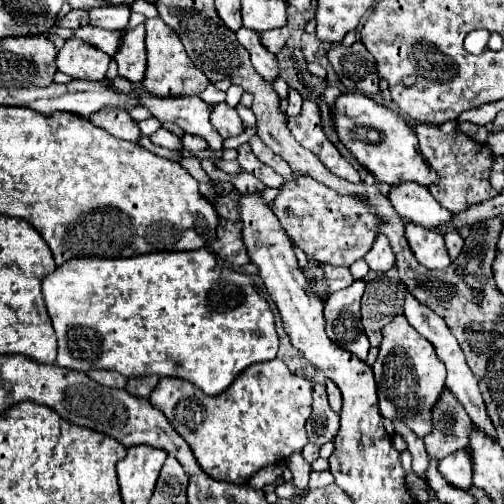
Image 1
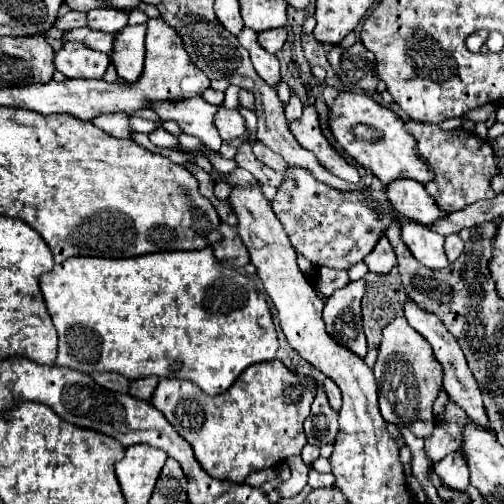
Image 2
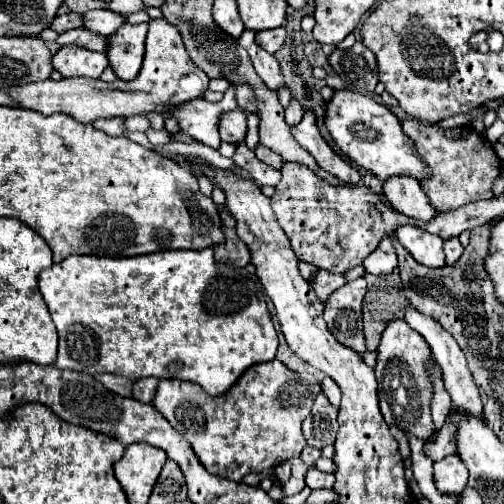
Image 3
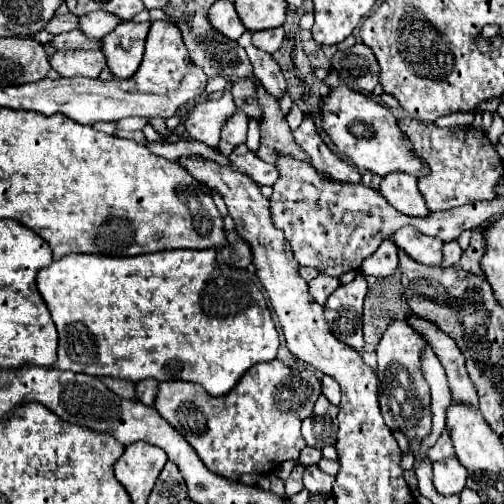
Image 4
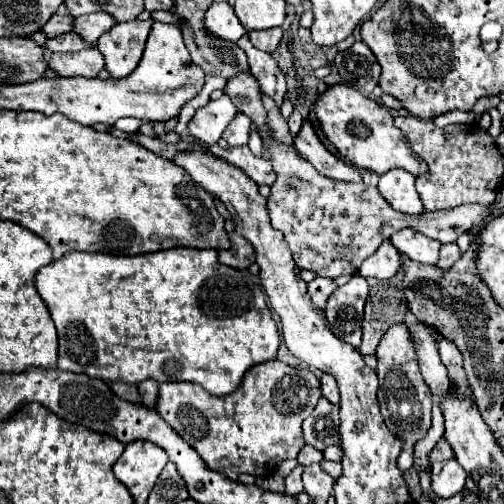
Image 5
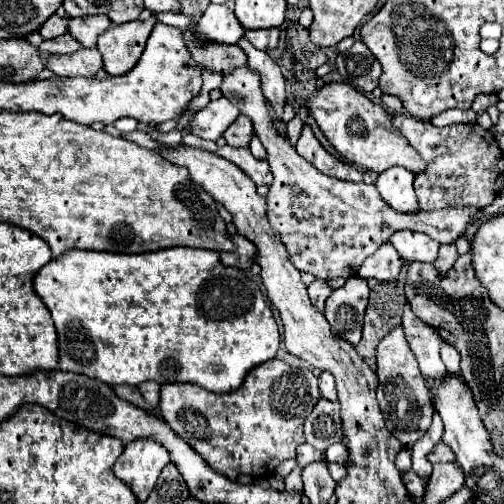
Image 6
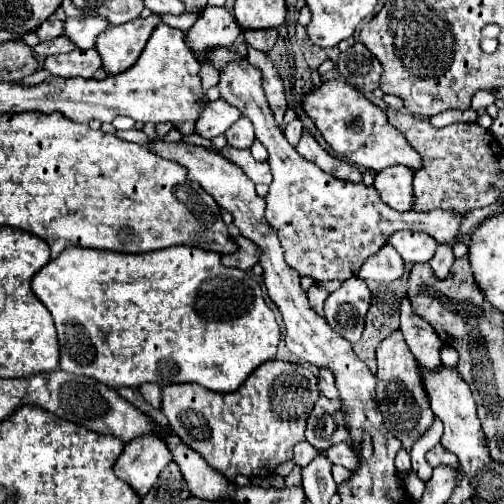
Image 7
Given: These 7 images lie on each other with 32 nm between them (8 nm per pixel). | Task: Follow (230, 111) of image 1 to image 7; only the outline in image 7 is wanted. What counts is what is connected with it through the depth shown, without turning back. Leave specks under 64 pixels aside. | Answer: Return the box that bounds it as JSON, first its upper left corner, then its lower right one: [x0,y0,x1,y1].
[226,116,254,148]

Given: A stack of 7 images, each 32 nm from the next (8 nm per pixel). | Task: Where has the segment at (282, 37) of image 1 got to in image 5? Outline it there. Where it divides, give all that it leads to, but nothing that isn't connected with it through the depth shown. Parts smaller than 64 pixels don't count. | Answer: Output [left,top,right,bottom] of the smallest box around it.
[248,28,282,52]

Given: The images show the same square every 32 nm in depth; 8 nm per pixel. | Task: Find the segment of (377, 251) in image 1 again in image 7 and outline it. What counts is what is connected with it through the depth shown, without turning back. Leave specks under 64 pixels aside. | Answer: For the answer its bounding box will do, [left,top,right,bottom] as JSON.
[360,246,404,282]

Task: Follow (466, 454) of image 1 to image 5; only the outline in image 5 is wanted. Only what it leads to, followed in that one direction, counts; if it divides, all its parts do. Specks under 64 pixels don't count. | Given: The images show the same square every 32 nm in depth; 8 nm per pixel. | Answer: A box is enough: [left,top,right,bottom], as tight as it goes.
[432,460,466,498]

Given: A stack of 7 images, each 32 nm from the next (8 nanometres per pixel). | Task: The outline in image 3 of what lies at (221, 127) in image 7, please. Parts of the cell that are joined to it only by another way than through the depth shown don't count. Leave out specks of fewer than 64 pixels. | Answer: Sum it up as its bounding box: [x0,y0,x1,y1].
[170,86,236,148]

